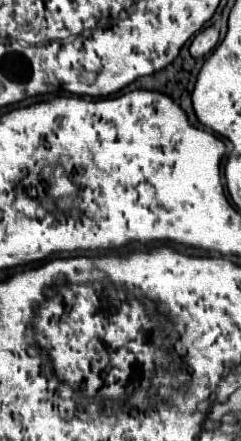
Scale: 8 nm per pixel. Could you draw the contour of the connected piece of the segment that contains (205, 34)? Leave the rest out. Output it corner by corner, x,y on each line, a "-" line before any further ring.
206,27
204,31
200,31
200,33
194,37
194,41
192,41
192,45
190,45
190,55
192,55
194,59
200,59
200,57
208,55
208,53
216,47
216,41
218,41
218,29

